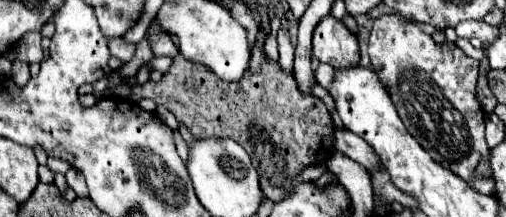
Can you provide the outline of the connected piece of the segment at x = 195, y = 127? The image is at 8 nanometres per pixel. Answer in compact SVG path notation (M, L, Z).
M176 55L172 67L164 73L164 77L158 83L146 81L144 85L132 87L130 101L136 103L144 97L152 99L156 105L164 105L180 123L186 125L186 129L194 135L194 139L232 137L236 143L240 143L250 155L260 175L260 187L270 201L286 199L292 191L292 179L296 179L302 173L302 169L306 169L308 165L324 165L328 157L334 155L336 151L334 149L334 123L326 105L314 95L302 97L302 91L298 89L298 83L294 81L294 77L284 73L280 65L276 61L270 61L266 55L256 73L248 69L242 81L228 81L228 83L214 77L214 73L210 73L210 67L186 61L182 55Z

